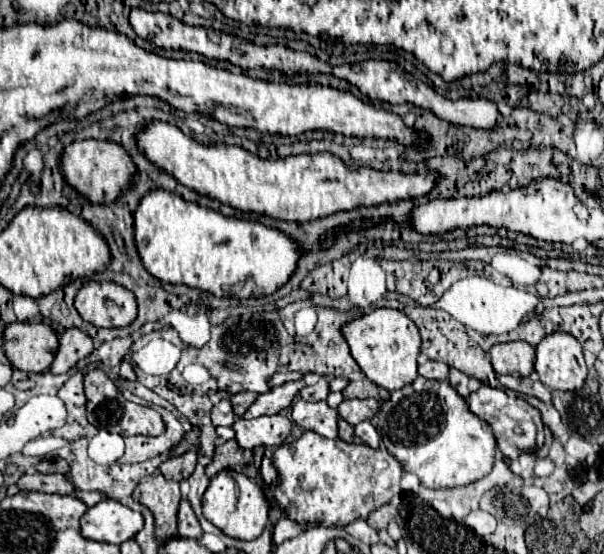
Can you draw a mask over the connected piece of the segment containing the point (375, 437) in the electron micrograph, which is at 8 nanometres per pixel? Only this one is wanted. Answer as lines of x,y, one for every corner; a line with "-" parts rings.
363,421
363,423
355,425
355,435
357,435
365,445
369,445
371,449
379,449
381,436
369,421

